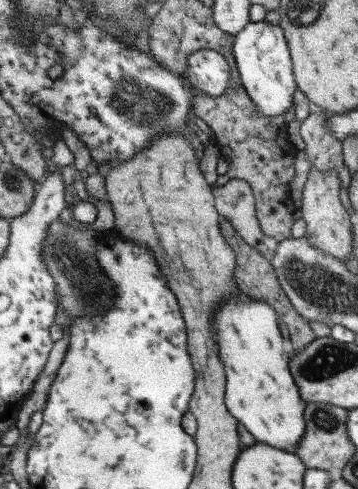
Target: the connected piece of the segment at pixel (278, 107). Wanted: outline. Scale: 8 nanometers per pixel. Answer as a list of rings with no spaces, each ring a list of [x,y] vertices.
[[[266,21],[249,23],[235,37],[234,54],[245,88],[260,111],[268,117],[285,114],[293,106],[298,84],[284,28],[280,24],[273,25]]]

